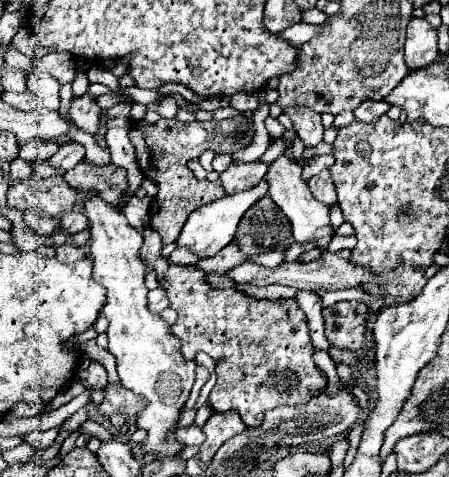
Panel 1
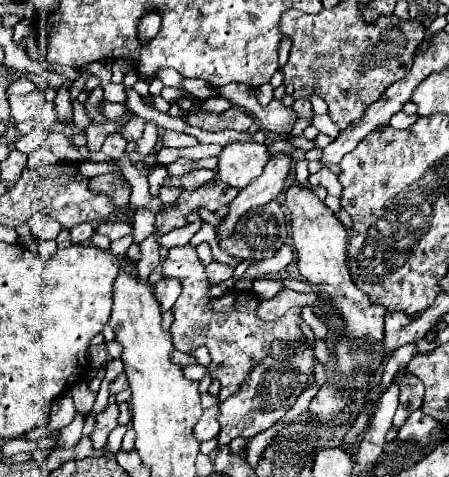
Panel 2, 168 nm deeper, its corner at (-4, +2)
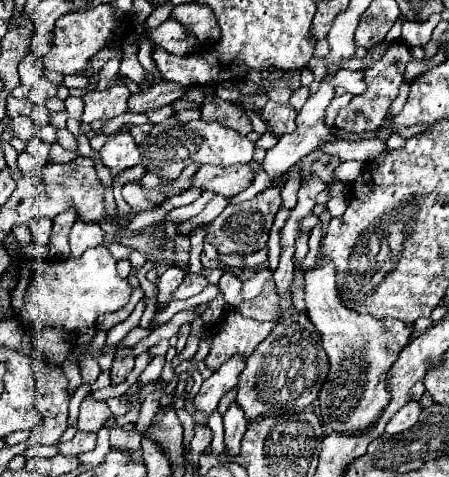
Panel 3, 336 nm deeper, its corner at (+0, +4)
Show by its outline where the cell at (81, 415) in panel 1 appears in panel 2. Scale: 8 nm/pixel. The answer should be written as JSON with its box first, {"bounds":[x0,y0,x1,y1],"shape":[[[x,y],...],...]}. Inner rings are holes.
{"bounds":[70,381,96,417],"shape":[[[78,381],[70,390],[70,394],[77,412],[86,417],[92,411],[92,405],[94,405],[94,399],[96,399],[95,393],[90,390],[86,381]]]}

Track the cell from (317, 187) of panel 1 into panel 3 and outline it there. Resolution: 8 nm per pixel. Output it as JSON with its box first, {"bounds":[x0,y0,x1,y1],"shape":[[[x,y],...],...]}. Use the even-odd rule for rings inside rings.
{"bounds":[326,183,346,217],"shape":[[[334,183],[328,187],[330,201],[326,203],[326,209],[330,211],[332,217],[340,217],[346,211],[346,197],[344,197],[344,183]]]}

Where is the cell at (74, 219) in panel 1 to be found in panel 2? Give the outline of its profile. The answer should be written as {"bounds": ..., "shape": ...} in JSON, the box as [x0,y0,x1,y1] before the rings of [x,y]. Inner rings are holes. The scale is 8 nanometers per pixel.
{"bounds":[70,223,94,243],"shape":[[[80,223],[76,227],[70,229],[70,237],[72,237],[72,243],[84,243],[92,237],[94,233],[94,227],[90,223]]]}

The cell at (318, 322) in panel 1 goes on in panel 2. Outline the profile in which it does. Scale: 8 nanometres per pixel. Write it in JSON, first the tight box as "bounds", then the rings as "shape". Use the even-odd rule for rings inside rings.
{"bounds":[254,281,284,301],"shape":[[[254,281],[254,293],[266,301],[266,299],[272,299],[274,295],[278,295],[278,291],[284,289],[284,285],[280,281]]]}

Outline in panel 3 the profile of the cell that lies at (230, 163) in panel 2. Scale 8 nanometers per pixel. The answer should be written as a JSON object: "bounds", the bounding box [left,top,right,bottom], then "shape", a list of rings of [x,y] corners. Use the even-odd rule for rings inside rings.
{"bounds":[138,117,254,181],"shape":[[[172,117],[152,125],[152,131],[146,135],[146,139],[138,145],[142,161],[140,165],[144,167],[146,173],[154,173],[162,181],[174,181],[180,177],[184,167],[188,163],[198,163],[198,165],[236,165],[236,163],[250,163],[254,157],[254,143],[240,135],[238,131],[224,127],[220,123],[206,123],[206,121],[188,121],[188,123],[178,123]]]}

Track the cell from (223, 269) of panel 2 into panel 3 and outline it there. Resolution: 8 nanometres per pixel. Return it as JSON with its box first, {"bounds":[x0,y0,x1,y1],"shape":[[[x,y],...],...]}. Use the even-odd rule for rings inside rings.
{"bounds":[170,273,206,301],"shape":[[[186,273],[184,281],[180,283],[180,287],[176,291],[172,291],[170,295],[170,301],[172,299],[190,299],[194,295],[198,295],[204,287],[206,287],[206,279],[202,275],[196,275],[196,273]]]}

